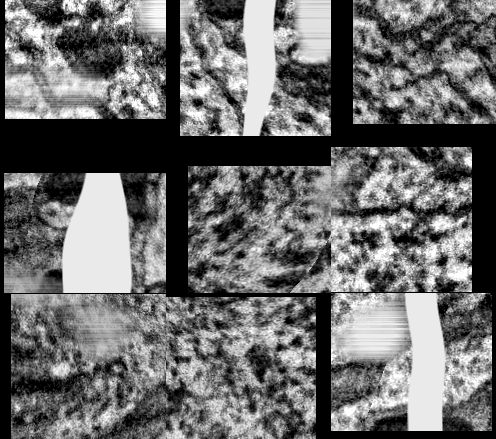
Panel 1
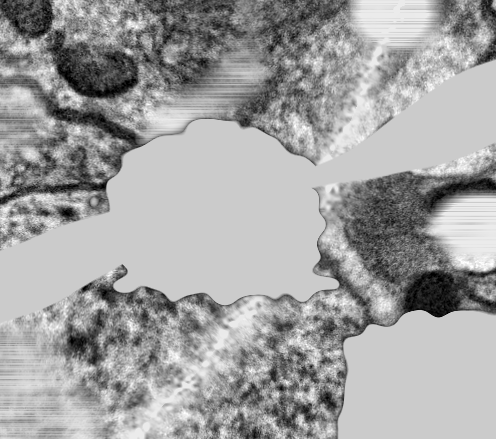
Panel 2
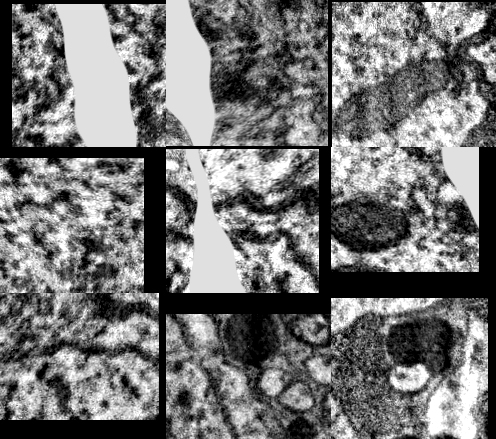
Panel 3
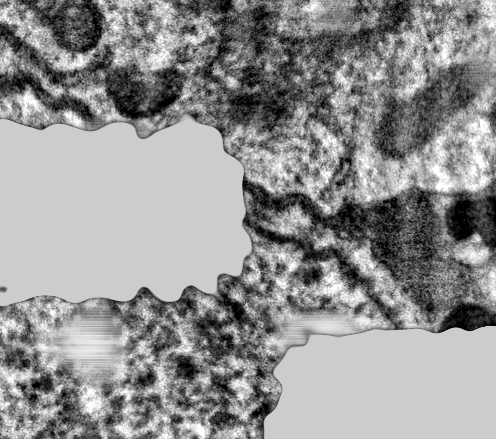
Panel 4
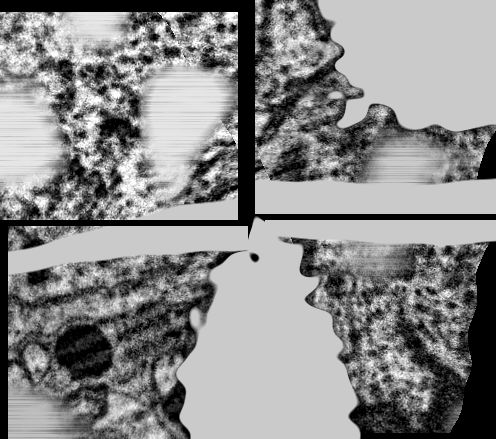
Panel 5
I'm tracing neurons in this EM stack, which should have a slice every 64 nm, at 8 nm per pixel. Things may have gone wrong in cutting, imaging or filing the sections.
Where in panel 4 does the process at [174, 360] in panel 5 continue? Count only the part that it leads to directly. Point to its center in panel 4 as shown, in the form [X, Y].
[473, 252]

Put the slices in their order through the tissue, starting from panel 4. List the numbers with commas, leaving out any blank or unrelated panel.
4, 2, 3, 1, 5

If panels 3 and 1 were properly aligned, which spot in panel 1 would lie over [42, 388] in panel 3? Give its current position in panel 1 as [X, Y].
[390, 241]

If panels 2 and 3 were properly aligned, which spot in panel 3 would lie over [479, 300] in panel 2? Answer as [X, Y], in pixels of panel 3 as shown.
[308, 340]

